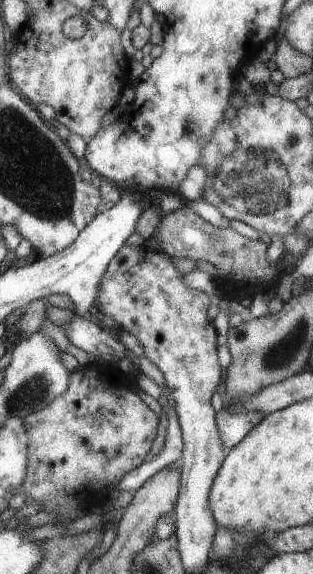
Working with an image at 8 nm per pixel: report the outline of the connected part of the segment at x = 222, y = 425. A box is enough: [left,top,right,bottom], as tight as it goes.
[218,408,264,449]

